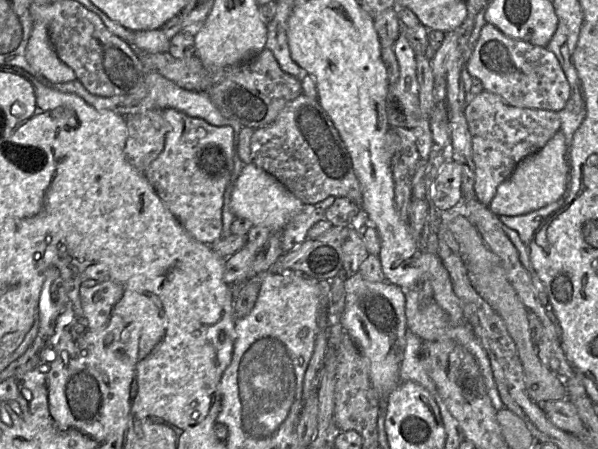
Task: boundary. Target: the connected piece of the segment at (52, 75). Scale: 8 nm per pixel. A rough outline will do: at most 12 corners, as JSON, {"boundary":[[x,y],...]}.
{"boundary":[[33,22],[25,56],[52,83],[77,79],[47,27]]}

